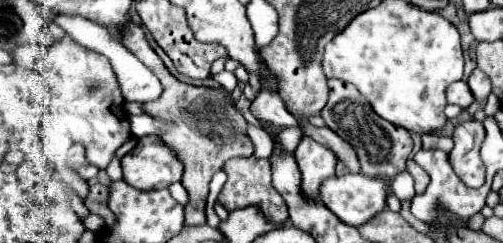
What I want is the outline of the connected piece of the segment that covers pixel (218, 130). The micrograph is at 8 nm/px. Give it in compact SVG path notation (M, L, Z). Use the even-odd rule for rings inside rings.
M131 23L123 35L123 45L145 65L149 67L163 85L163 97L153 103L145 103L145 113L169 119L175 123L175 129L161 135L161 139L175 151L177 159L183 163L183 187L189 193L189 203L185 205L185 227L205 223L205 199L209 193L211 177L221 171L221 167L233 157L251 157L253 145L245 135L247 121L233 107L233 101L225 89L193 87L175 79L163 61L157 57L153 47L147 43L143 31Z

